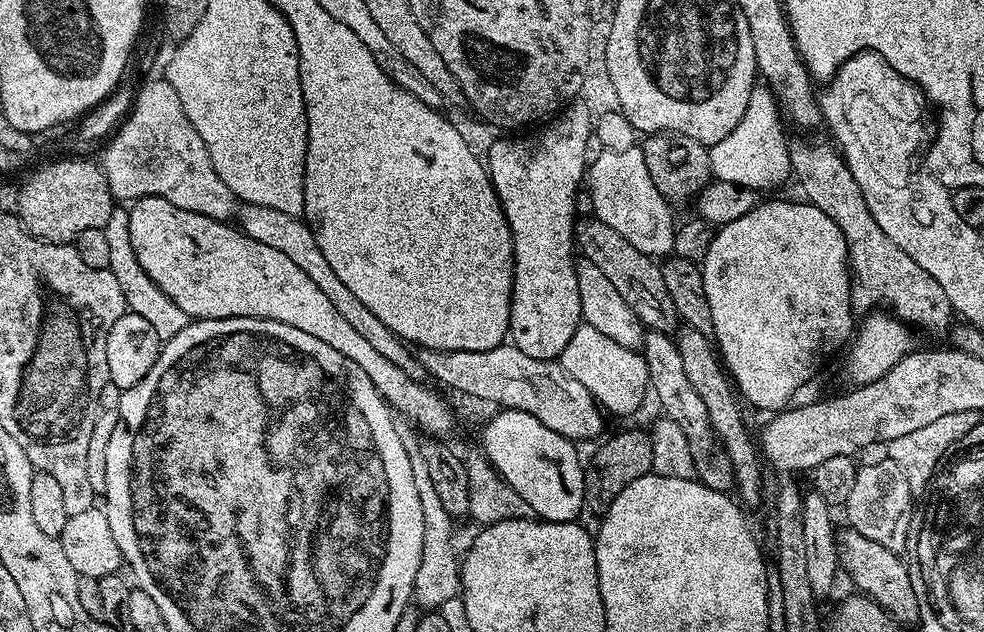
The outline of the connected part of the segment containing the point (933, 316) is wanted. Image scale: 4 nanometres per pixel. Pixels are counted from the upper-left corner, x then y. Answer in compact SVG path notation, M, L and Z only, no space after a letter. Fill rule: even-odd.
M792 138L788 141L788 157L792 163L791 175L794 180L796 176L804 191L803 199L822 210L822 214L842 230L842 238L846 238L853 313L868 314L883 306L909 326L947 333L953 327L954 313L946 290L942 290L942 286L938 286L902 246L894 246L894 242L882 234L882 226L874 222L874 214L870 214L870 206L866 206L866 198L862 198L862 190L858 182L854 182L854 174L845 166L843 155L828 144L822 140Z

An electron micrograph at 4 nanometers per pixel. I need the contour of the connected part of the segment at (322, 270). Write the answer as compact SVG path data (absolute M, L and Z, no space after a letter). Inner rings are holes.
M244 204L238 212L238 227L250 238L254 238L258 242L266 242L266 246L274 246L274 250L282 250L282 254L286 254L286 258L290 258L290 262L294 262L294 266L298 266L298 270L303 270L317 284L318 290L322 290L322 294L326 294L326 298L330 298L334 310L338 310L338 314L342 314L342 318L346 318L347 324L357 334L362 334L362 338L366 338L366 342L370 342L370 346L374 346L374 350L378 350L378 354L382 354L382 358L390 358L390 362L394 362L394 366L401 368L410 378L419 381L425 379L424 368L410 351L409 345L389 328L382 326L382 322L378 322L378 318L374 318L374 314L370 314L370 310L366 310L366 306L362 306L362 302L358 302L358 298L354 298L354 294L350 294L350 290L346 290L345 284L338 279L338 274L334 274L330 262L326 262L322 250L318 250L318 242L314 238L314 234L301 217L282 214L282 210L274 210L270 206Z

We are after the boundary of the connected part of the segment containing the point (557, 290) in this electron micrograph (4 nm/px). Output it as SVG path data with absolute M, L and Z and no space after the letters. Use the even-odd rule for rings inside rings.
M577 98L556 118L537 136L494 141L488 148L488 160L486 156L488 177L512 231L512 257L516 263L512 278L512 305L508 311L508 336L522 354L530 354L530 358L539 360L559 358L562 350L566 350L566 342L574 338L574 330L582 323L576 277L577 257L574 255L574 221L577 219L576 193L586 176L582 153L586 150L586 138L594 135L594 117L585 100Z

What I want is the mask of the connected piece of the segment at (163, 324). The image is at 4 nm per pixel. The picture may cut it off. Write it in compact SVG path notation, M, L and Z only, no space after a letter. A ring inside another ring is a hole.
M114 206L110 217L107 219L106 226L103 228L109 244L109 269L117 278L118 284L122 286L122 292L127 309L139 314L158 334L160 340L166 341L178 334L179 330L184 329L190 322L189 316L181 310L176 302L165 294L160 287L142 270L141 263L138 262L134 254L133 242L130 239L130 210L124 206Z

